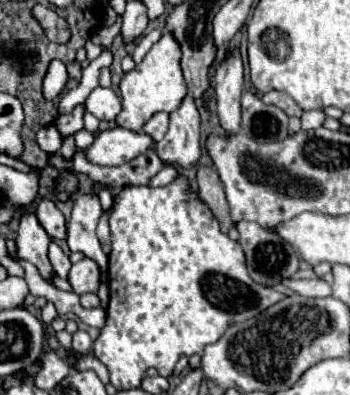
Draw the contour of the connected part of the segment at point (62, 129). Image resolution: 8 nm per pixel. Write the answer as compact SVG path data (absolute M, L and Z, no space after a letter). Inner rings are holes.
M79 105L79 107L75 107L69 115L59 115L59 117L55 119L57 131L59 131L63 137L69 137L69 135L77 133L79 129L83 129L83 111L85 111L85 107Z

